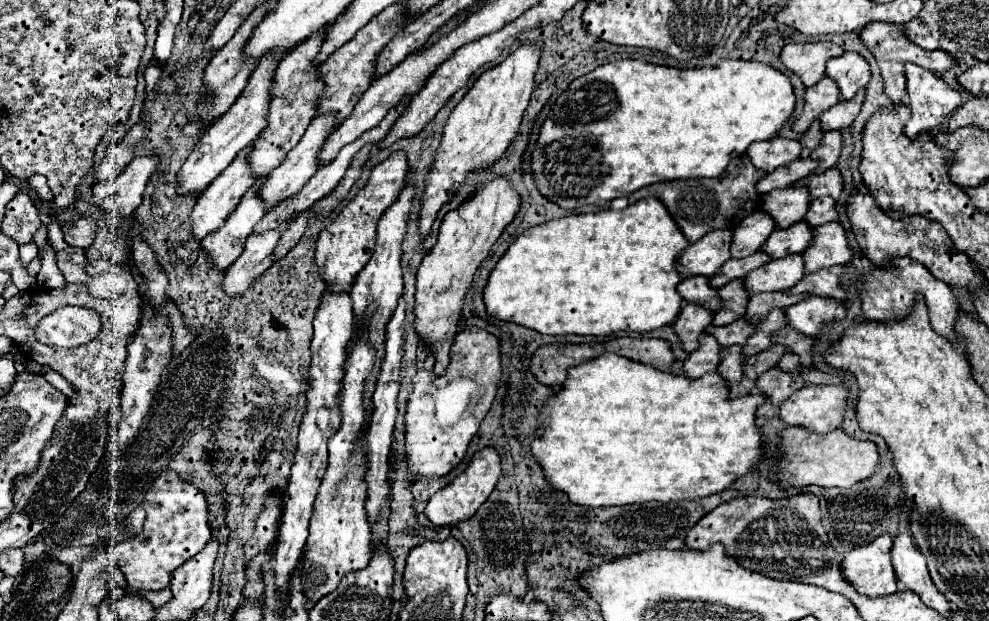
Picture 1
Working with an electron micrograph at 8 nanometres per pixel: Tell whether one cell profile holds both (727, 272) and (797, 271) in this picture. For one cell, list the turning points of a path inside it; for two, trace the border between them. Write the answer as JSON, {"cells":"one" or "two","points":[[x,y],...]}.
{"cells":"two","points":[[743,280],[748,273],[754,272],[754,269],[758,269],[762,265],[766,265],[771,259]]}

